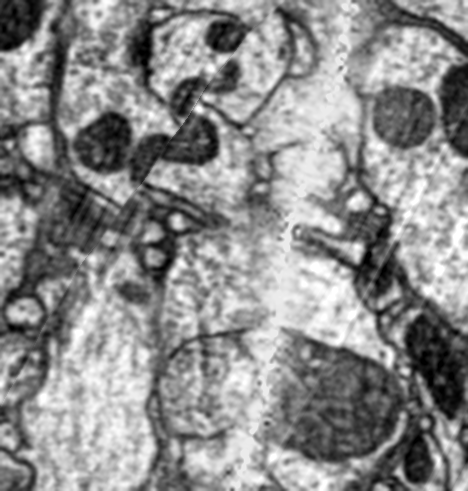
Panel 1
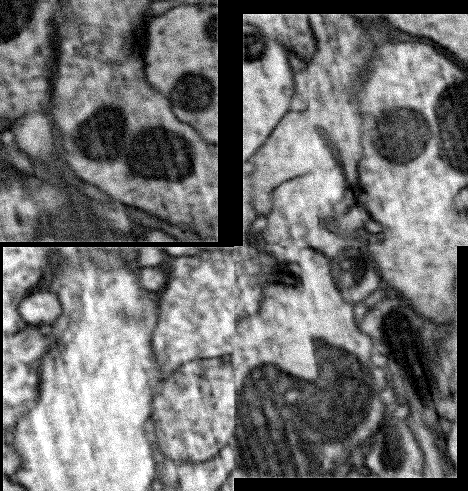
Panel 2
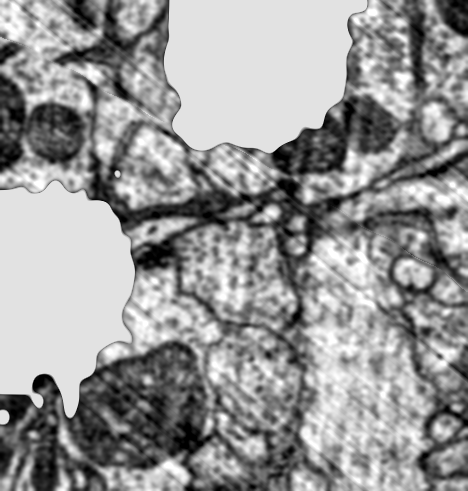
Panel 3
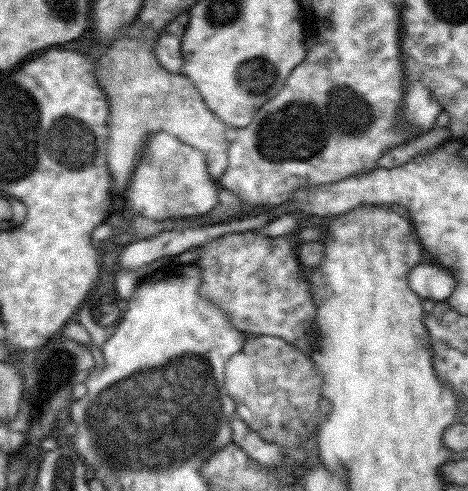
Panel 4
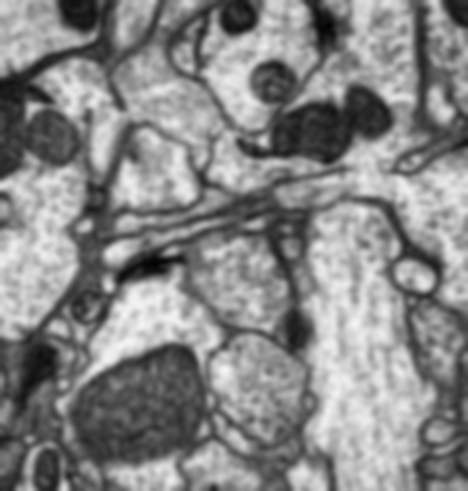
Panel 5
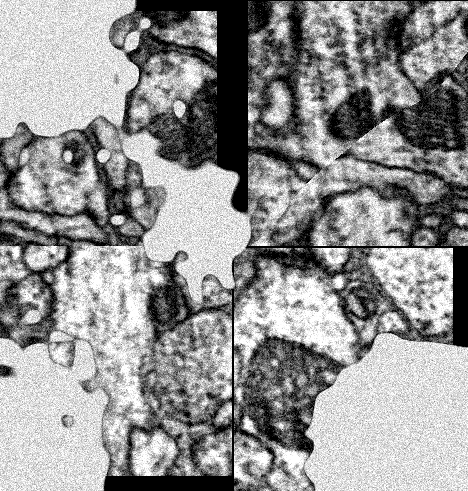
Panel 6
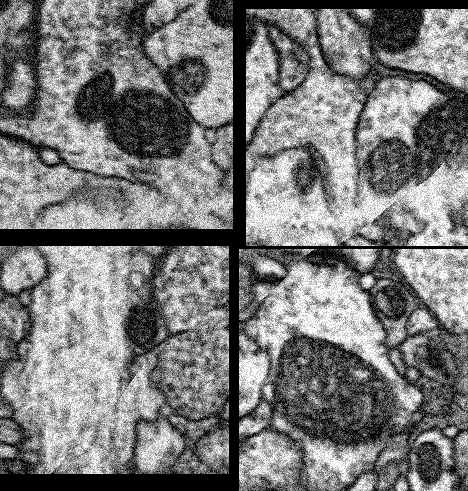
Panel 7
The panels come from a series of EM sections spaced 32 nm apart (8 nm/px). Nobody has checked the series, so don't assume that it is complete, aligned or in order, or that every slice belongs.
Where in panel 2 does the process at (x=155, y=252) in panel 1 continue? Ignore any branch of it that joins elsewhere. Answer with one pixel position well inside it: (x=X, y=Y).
(x=151, y=279)

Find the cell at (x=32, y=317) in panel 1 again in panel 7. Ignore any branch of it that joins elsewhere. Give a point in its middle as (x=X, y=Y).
(x=20, y=272)

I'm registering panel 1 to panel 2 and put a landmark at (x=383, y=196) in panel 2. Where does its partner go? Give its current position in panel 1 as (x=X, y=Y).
(x=388, y=178)

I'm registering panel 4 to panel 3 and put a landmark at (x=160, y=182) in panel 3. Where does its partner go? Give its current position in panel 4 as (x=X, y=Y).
(x=178, y=192)

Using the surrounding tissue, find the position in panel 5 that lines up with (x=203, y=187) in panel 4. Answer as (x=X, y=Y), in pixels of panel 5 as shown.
(x=186, y=182)

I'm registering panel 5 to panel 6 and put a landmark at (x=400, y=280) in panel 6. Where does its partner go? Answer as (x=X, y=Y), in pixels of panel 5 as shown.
(x=48, y=285)

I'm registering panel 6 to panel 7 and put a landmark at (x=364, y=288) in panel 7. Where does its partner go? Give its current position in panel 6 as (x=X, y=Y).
(x=335, y=289)

